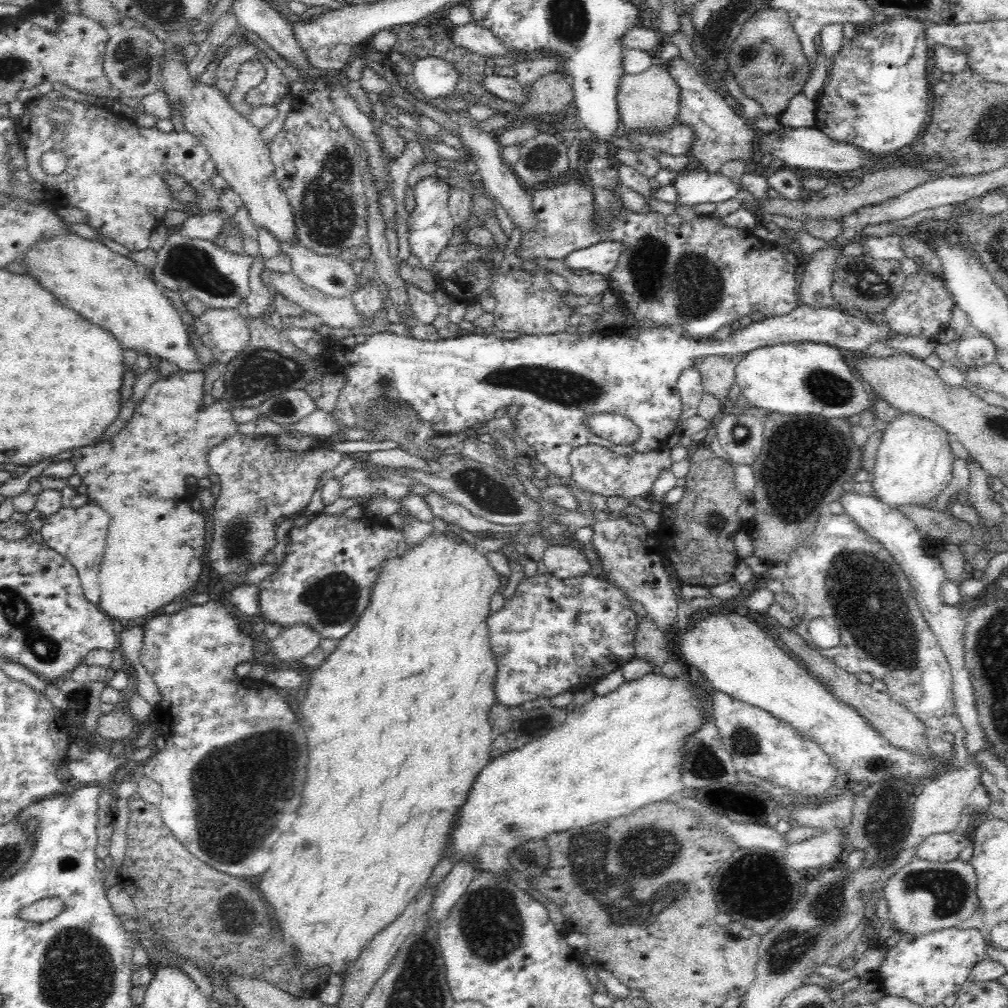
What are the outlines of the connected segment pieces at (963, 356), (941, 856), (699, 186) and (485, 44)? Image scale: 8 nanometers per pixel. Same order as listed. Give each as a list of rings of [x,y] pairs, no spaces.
[[[980,333],[978,336],[970,336],[960,339],[957,346],[957,358],[964,366],[984,366],[994,362],[998,350],[988,337]]]
[[[943,832],[932,834],[922,840],[916,848],[916,858],[934,862],[948,862],[958,859],[958,854],[971,843],[967,834],[957,832]]]
[[[691,166],[678,174],[673,182],[678,191],[677,206],[719,203],[736,196],[740,183],[719,172],[714,174]]]
[[[475,22],[456,25],[456,28],[450,30],[450,36],[452,36],[456,45],[463,46],[476,55],[488,59],[495,57],[513,57],[517,59],[511,50],[506,49],[506,45],[500,41],[500,38],[492,34],[492,31],[488,28],[476,25]]]

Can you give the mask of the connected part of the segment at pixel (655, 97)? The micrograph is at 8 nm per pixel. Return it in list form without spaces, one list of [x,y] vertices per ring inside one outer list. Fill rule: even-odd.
[[[655,62],[640,74],[623,74],[617,92],[620,124],[623,128],[661,133],[671,127],[679,116],[679,84],[671,77],[665,66]]]

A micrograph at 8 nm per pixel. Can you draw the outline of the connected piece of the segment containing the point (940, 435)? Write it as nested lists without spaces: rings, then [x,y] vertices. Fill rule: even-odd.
[[[912,414],[896,416],[883,431],[877,452],[871,486],[876,498],[897,508],[898,505],[929,505],[945,490],[953,476],[955,455],[950,449],[950,434],[927,418]]]

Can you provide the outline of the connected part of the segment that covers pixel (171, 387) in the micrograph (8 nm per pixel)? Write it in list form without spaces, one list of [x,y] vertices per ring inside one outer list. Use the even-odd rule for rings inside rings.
[[[178,371],[170,377],[165,379],[158,379],[154,382],[146,392],[146,395],[140,404],[136,406],[132,420],[114,436],[111,440],[100,441],[96,440],[92,446],[84,446],[84,448],[75,449],[70,462],[74,463],[75,474],[78,474],[82,478],[82,483],[86,486],[86,495],[95,502],[100,508],[103,508],[104,512],[108,513],[109,525],[108,525],[108,540],[103,548],[104,558],[101,560],[99,570],[99,583],[100,583],[100,610],[104,611],[110,618],[119,618],[120,620],[129,620],[141,618],[144,622],[146,616],[152,618],[152,612],[170,604],[170,602],[177,601],[177,598],[192,590],[200,582],[200,576],[203,573],[202,568],[202,556],[204,556],[204,544],[206,544],[206,520],[204,519],[207,513],[204,509],[194,511],[192,509],[192,500],[195,498],[196,491],[190,491],[186,489],[186,477],[206,477],[211,473],[211,469],[208,467],[208,456],[210,450],[232,438],[236,434],[238,429],[237,423],[233,420],[233,407],[227,401],[214,401],[210,406],[204,405],[204,372],[184,372]]]

